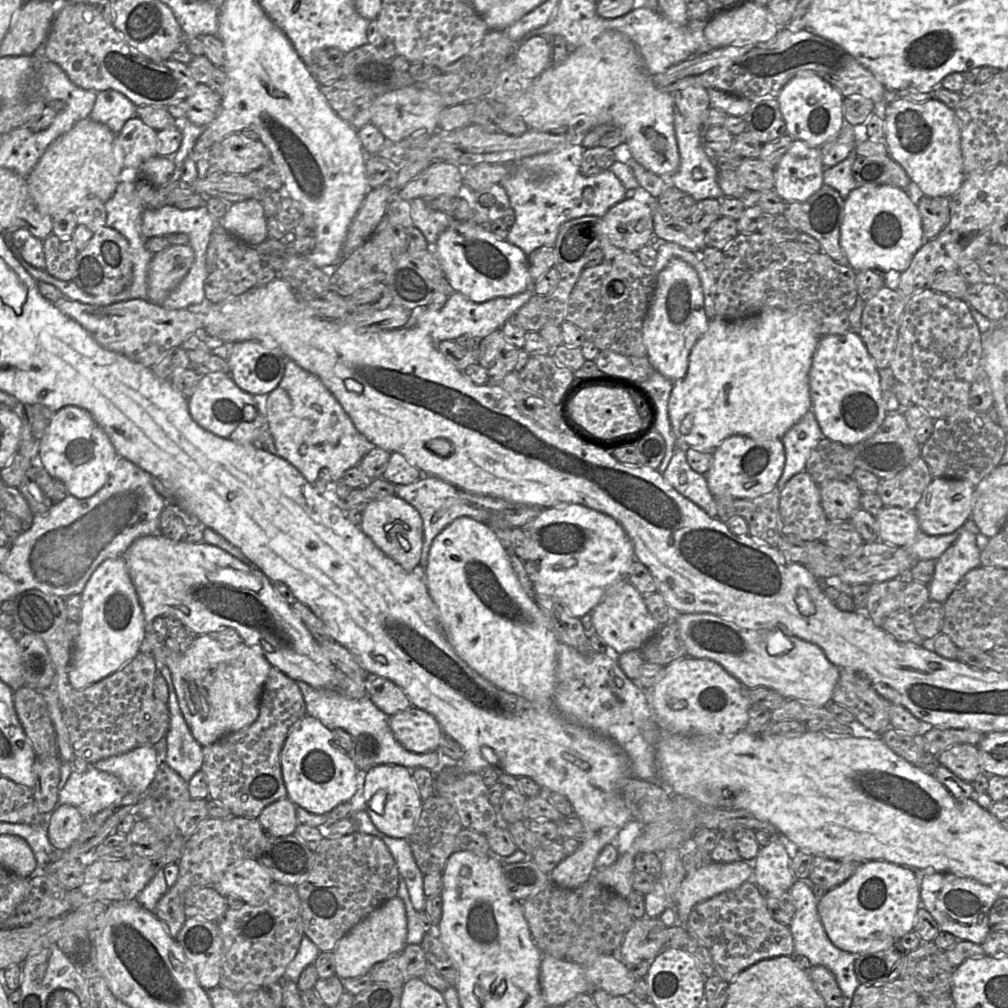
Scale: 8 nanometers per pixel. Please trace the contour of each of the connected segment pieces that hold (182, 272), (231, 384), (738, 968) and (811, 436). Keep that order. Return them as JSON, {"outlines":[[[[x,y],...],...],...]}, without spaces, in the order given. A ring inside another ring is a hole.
{"outlines":[[[[170,245],[153,254],[148,269],[148,300],[162,304],[186,276],[195,260],[192,247]]],[[[211,372],[201,375],[193,394],[188,397],[188,410],[192,419],[209,432],[239,443],[256,444],[257,431],[266,423],[264,397],[254,396],[241,390],[230,374]]],[[[752,881],[699,902],[691,910],[684,926],[690,936],[707,948],[714,961],[716,974],[727,983],[759,961],[794,954],[790,926],[780,924],[772,918],[764,892]]],[[[812,410],[806,412],[780,439],[785,452],[783,472],[776,488],[784,485],[797,473],[804,471],[811,450],[825,438]]]]}

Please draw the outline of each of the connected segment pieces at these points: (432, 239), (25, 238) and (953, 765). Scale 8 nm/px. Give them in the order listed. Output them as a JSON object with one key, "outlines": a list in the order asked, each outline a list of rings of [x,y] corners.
{"outlines":[[[[424,198],[409,202],[413,226],[422,232],[428,245],[433,247],[440,234],[455,222],[454,219],[447,213],[430,209]]],[[[16,228],[9,234],[9,245],[18,256],[31,266],[45,270],[43,241],[36,238],[26,228]]],[[[956,744],[940,752],[937,758],[940,765],[969,783],[982,772],[977,745]]]]}

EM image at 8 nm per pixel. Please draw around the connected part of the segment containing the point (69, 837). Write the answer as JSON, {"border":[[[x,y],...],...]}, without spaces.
{"border":[[[63,804],[56,808],[48,826],[51,844],[56,849],[67,849],[78,838],[84,820],[79,810],[73,805]]]}

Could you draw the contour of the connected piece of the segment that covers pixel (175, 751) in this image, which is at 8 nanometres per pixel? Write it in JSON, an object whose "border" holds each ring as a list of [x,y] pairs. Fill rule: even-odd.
{"border":[[[164,664],[159,672],[165,678],[169,689],[167,705],[170,726],[166,734],[165,761],[188,783],[202,767],[203,747],[194,738],[184,719],[169,668]]]}

